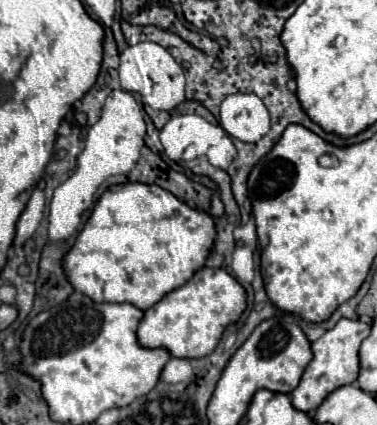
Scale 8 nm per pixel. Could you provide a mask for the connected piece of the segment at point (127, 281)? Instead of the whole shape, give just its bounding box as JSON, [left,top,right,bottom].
[63,182,215,310]

